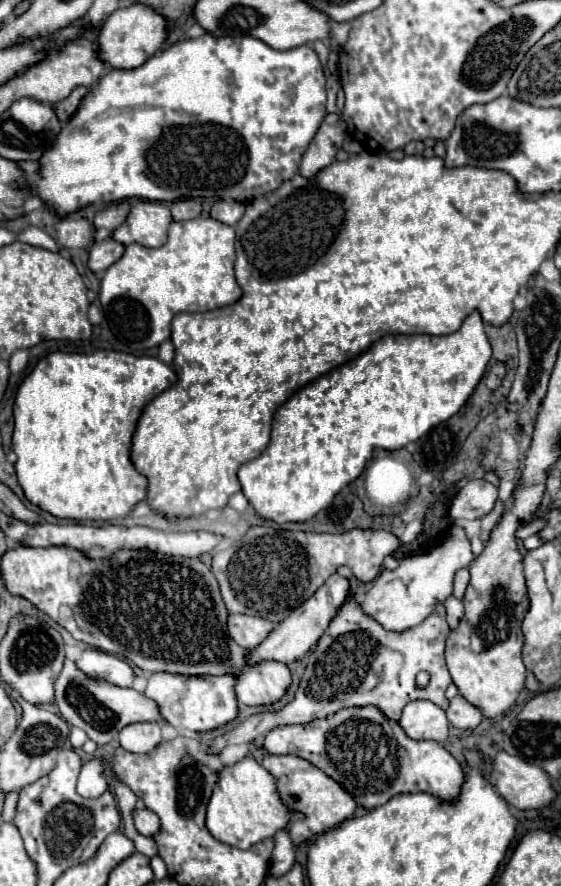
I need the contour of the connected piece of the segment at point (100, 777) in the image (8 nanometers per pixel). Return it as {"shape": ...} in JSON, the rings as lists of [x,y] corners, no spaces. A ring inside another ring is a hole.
{"shape":[[[96,756],[84,762],[78,776],[78,794],[84,798],[96,798],[106,790],[108,790],[108,780],[104,770],[104,758]]]}

